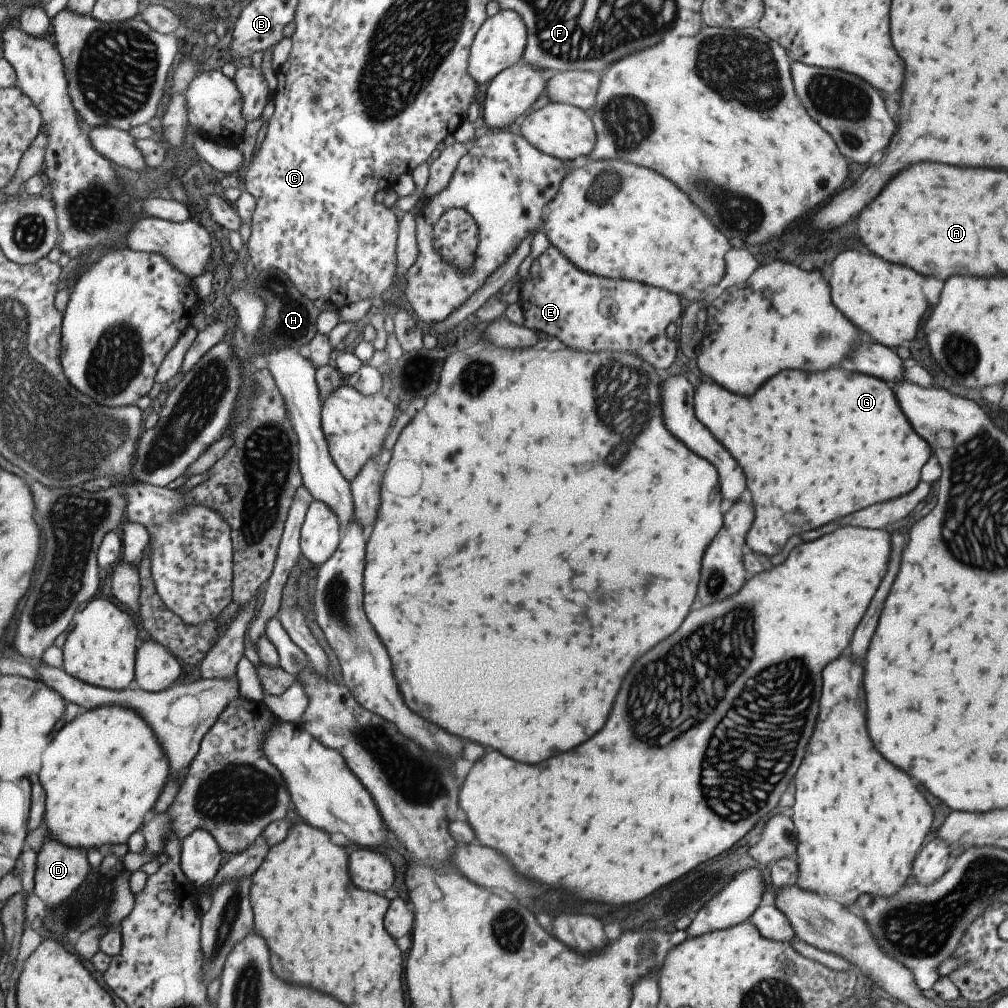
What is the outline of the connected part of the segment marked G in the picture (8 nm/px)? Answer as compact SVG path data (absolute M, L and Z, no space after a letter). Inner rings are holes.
M839 368L823 372L779 372L779 376L767 380L749 398L729 394L713 382L699 384L695 392L695 418L723 444L741 470L747 472L755 516L744 543L753 553L770 558L781 552L789 536L823 526L871 504L899 499L917 486L920 469L932 453L926 442L917 438L893 396L889 383ZM791 514L799 514L801 522L789 524L787 516Z

